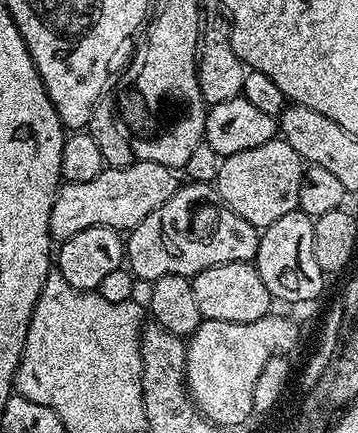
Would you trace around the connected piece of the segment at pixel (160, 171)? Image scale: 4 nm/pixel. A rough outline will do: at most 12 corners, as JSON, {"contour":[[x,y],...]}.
{"contour":[[135,160],[57,188],[49,233],[133,230],[178,171]]}

